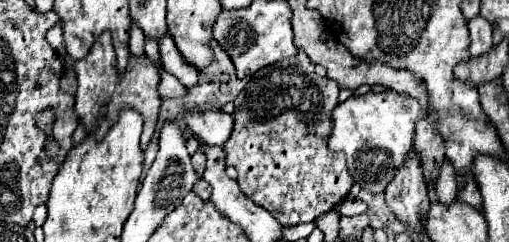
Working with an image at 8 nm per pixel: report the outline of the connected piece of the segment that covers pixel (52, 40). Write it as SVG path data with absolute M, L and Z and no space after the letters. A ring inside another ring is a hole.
M54 25L54 27L48 31L46 39L48 39L48 43L50 43L50 45L56 49L56 53L64 55L64 43L62 43L62 27L60 27L60 25Z

